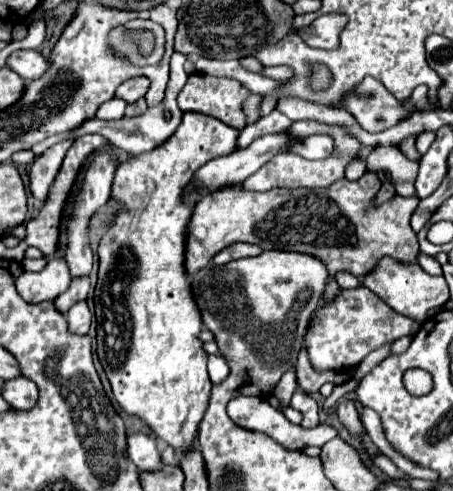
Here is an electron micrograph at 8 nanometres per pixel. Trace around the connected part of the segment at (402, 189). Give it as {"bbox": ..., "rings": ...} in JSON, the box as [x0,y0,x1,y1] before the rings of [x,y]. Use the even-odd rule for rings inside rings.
{"bbox":[366,146,419,196],"rings":[[[378,146],[370,152],[370,156],[366,158],[366,164],[372,172],[388,170],[392,176],[392,182],[396,186],[396,192],[400,196],[416,196],[414,183],[418,174],[419,163],[408,160],[398,148]]]}

